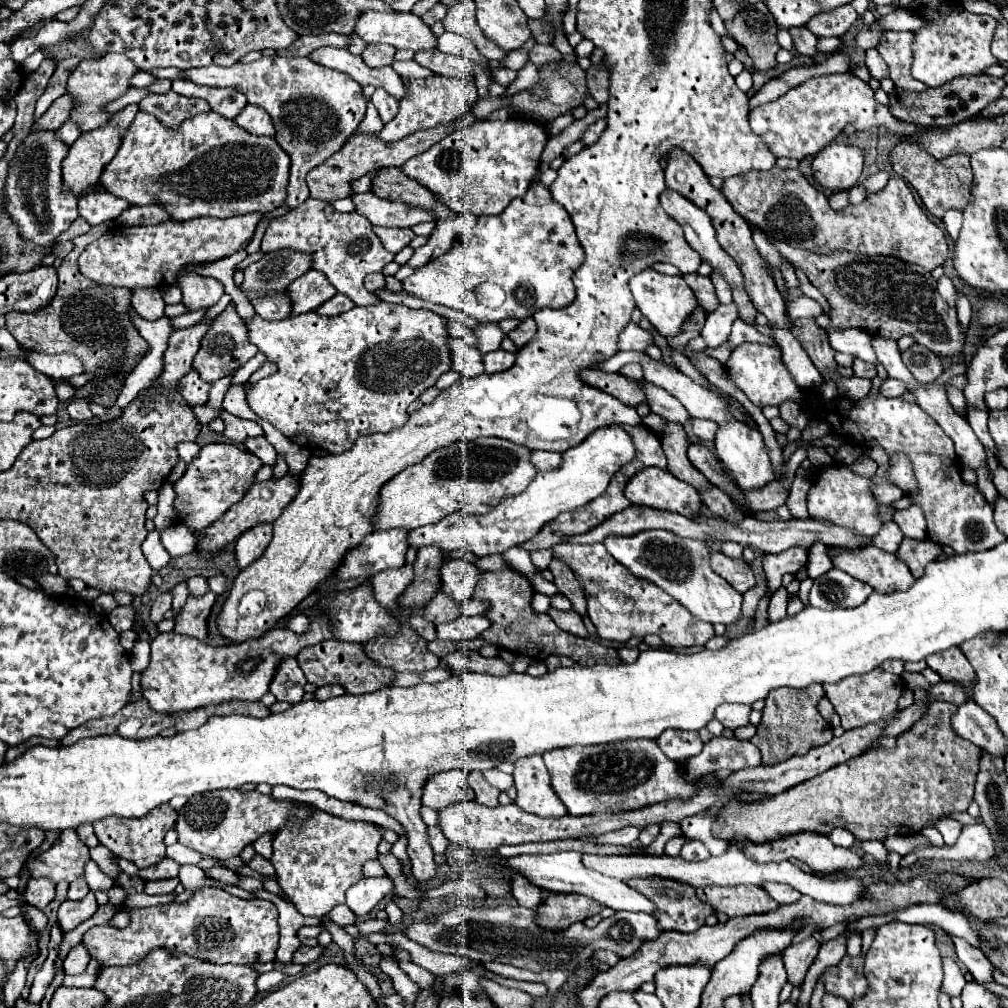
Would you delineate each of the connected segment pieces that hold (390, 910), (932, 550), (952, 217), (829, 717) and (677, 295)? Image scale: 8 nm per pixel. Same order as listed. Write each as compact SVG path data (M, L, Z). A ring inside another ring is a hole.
M392 901L392 903L388 903L386 913L388 913L388 921L390 921L390 925L392 925L392 927L396 927L396 929L400 929L400 927L402 927L404 913L398 909L398 905L396 905L394 901Z
M904 539L896 557L908 565L912 575L918 579L924 575L924 567L934 561L942 553L942 547L930 539L916 541L916 539Z
M948 211L944 217L944 225L946 225L946 231L952 239L958 239L958 233L962 229L962 211Z
M826 697L818 701L818 711L820 711L820 715L822 715L832 727L840 727L840 717L838 717L838 713L834 711L832 703L830 703Z
M644 269L642 273L634 275L630 279L630 289L632 295L636 299L638 309L642 311L642 315L652 323L652 327L666 339L676 337L678 333L682 333L684 329L684 321L692 315L692 311L696 309L698 301L694 297L692 301L692 289L686 285L686 281L682 277L668 277L668 275L660 275L654 269Z

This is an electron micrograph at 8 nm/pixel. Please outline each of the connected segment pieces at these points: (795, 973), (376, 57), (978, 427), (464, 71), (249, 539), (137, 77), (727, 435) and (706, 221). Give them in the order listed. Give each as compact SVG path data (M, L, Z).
M808 937L802 943L790 945L784 949L784 965L786 965L786 971L790 973L792 985L800 985L804 981L804 975L812 965L812 961L816 959L818 949L820 949L820 943L814 937Z
M370 43L364 53L362 59L366 65L370 67L382 67L382 65L390 65L394 61L394 53L396 49L390 45L380 45L380 43Z
M968 407L968 423L970 423L970 427L974 429L974 433L978 435L980 443L996 455L996 453L998 453L998 451L996 451L996 445L994 445L990 433L988 433L988 413L976 411L976 409L970 409L970 407Z
M434 49L434 51L420 51L414 55L414 61L426 69L430 69L436 75L446 77L462 77L462 79L474 79L472 77L472 63L464 57L450 55Z
M256 525L254 529L248 529L246 533L242 533L242 537L238 537L234 553L236 553L236 567L242 571L248 565L252 565L254 561L258 561L272 537L272 525Z
M140 70L130 80L131 87L148 87L152 84L156 78L150 73L150 71Z
M730 421L728 425L720 427L716 433L716 455L724 463L724 467L734 475L734 481L738 483L740 489L752 491L752 489L762 489L770 481L774 481L774 471L770 457L764 449L762 435L758 431L748 429L740 421Z
M666 187L666 189L662 191L662 195L660 195L660 205L664 207L664 211L666 211L670 217L674 217L674 219L680 223L680 227L682 227L684 233L686 233L688 245L690 245L692 249L696 249L696 251L702 255L702 259L708 261L716 271L722 271L724 277L726 277L726 281L730 283L730 287L744 287L742 271L738 269L738 265L734 263L734 259L722 249L722 245L718 245L718 239L716 239L712 221L710 221L710 217L708 217L702 209L698 209L692 201L686 201L686 197L678 195L676 191L672 191L672 189L668 189L668 187Z

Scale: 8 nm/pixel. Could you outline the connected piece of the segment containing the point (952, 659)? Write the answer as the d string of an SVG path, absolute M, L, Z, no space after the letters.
M958 647L946 649L942 653L934 653L932 657L926 657L926 663L932 671L936 671L942 677L942 681L952 681L952 683L956 681L966 689L968 699L974 699L976 673Z

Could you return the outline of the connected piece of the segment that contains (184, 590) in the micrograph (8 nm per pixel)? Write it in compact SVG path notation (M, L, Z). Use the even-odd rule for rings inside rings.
M180 583L176 585L171 592L173 594L172 605L177 605L177 612L178 612L184 606L189 596L187 584Z

